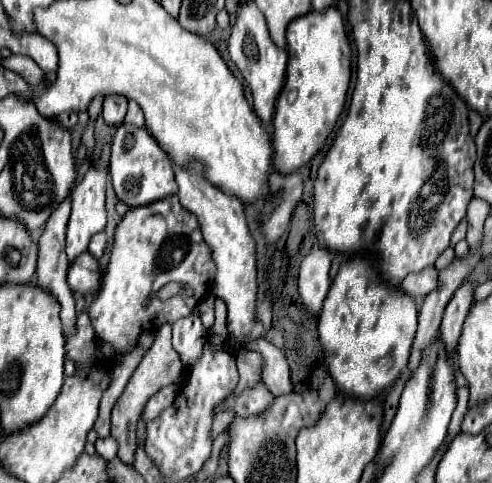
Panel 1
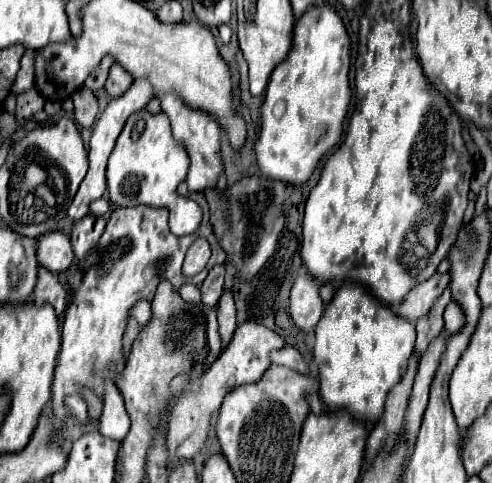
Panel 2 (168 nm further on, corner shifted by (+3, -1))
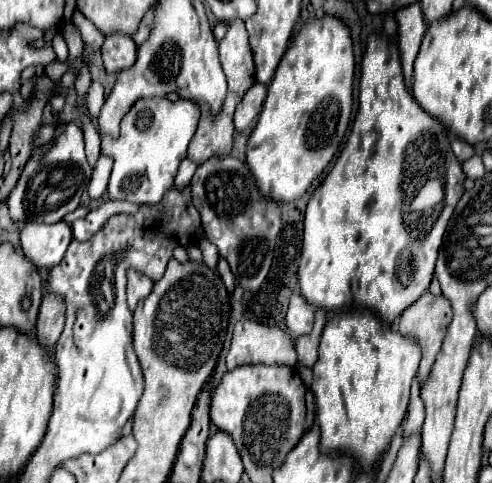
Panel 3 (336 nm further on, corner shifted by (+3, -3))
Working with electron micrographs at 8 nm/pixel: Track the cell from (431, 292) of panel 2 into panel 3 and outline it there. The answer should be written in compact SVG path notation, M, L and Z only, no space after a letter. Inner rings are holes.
M422 293L400 315L398 331L406 337L416 339L418 345L422 347L422 361L418 371L420 387L430 377L450 317L452 317L452 309L448 299L444 299L444 295L432 295L432 293Z

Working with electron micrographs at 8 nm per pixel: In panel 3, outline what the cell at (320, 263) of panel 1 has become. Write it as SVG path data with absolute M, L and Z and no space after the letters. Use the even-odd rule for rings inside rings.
M294 293L290 299L288 313L286 313L286 327L292 333L292 335L288 335L292 345L296 343L296 339L300 335L306 335L312 331L314 315L316 315L316 307L310 307L310 303L306 303L306 299L302 299L302 295Z

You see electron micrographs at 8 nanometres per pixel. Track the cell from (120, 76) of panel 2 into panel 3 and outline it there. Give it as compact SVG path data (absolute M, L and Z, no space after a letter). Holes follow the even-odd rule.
M112 33L102 43L102 61L108 73L118 73L136 61L136 43L128 35Z

